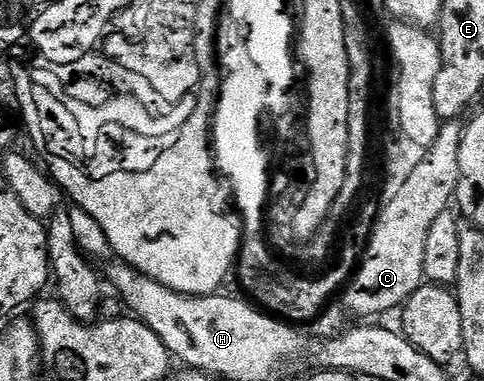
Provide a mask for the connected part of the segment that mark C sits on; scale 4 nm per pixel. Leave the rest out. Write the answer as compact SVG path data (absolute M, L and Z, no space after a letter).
M463 119L443 121L437 140L427 149L406 186L394 201L383 205L373 225L366 256L363 255L358 271L343 293L344 306L350 313L360 318L372 318L397 307L396 312L425 283L423 258L427 235L434 220L446 211L456 195L460 181L460 143L465 127Z

